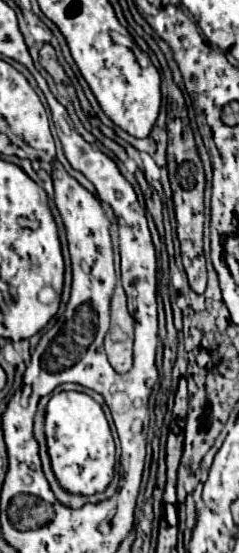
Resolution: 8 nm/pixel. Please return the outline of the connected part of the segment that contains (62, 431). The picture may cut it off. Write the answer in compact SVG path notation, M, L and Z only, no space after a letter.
M59 392L47 402L45 440L51 470L69 494L93 496L103 492L115 476L115 444L101 406L83 392Z

